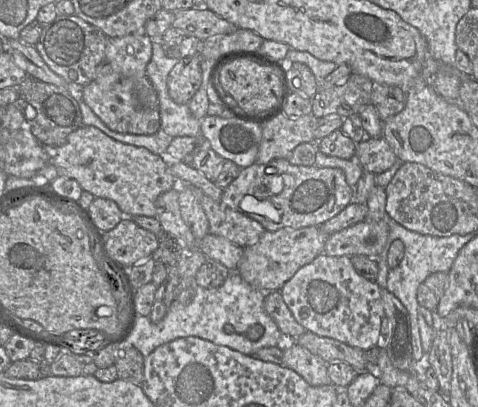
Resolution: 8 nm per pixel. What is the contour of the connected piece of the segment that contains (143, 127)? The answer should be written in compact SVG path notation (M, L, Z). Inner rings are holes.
M104 62L94 79L82 88L83 101L112 131L122 134L153 135L161 128L157 92L148 78L127 78Z

